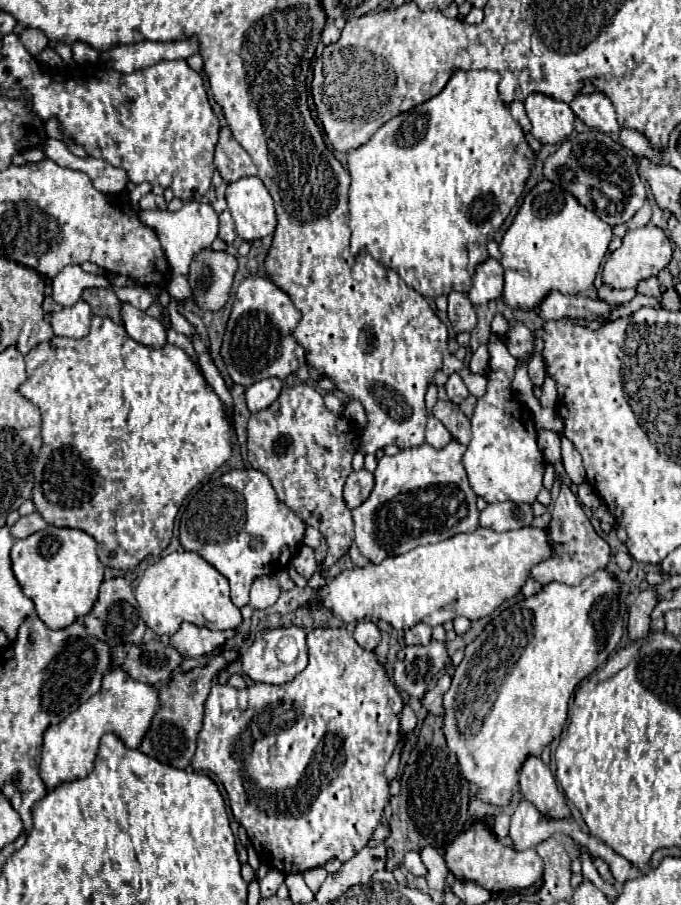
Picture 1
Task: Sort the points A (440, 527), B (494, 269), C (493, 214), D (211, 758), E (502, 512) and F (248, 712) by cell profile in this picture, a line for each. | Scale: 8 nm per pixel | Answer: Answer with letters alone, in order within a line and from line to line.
A
B
C
D F
E

